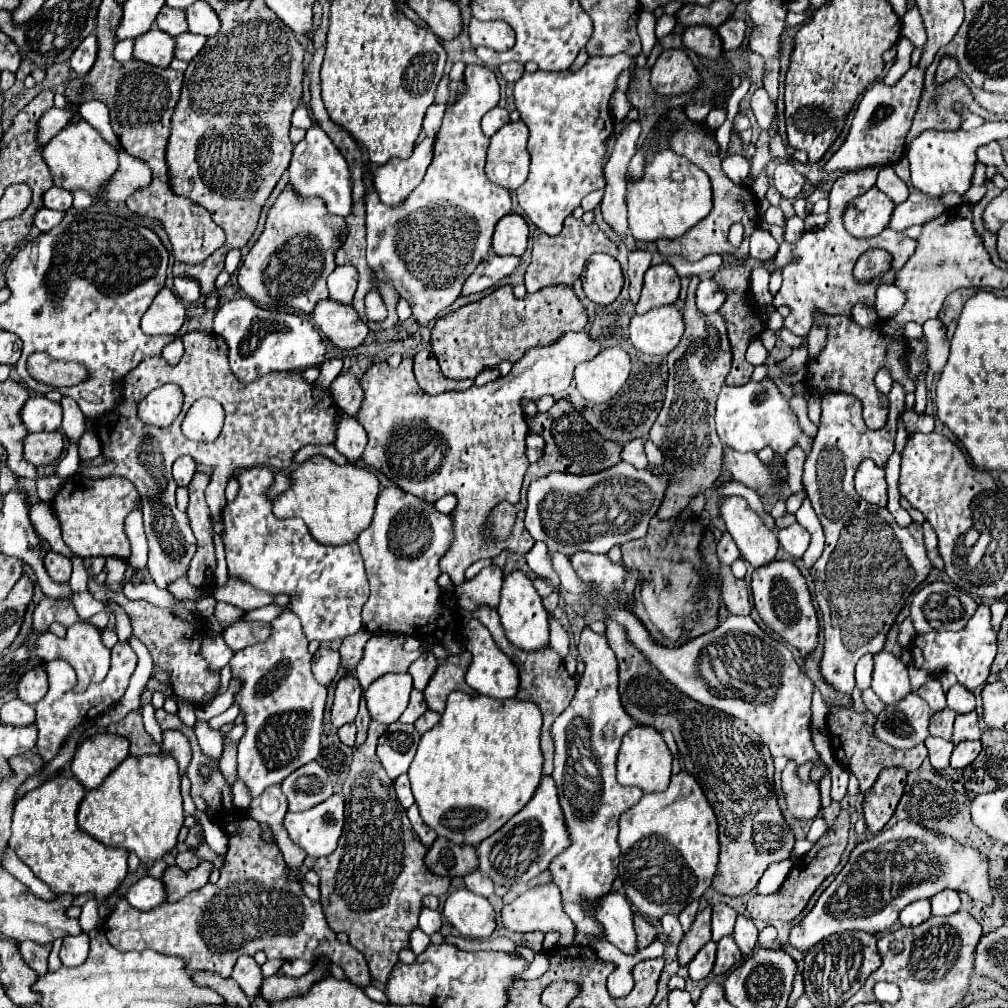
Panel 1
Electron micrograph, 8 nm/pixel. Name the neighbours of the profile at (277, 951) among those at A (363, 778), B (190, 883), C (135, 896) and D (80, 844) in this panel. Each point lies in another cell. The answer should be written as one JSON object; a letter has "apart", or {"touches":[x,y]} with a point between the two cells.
{"A":{"touches":[364,959]},"B":{"touches":[188,894]},"C":{"touches":[141,909]},"D":{"touches":[107,915]}}

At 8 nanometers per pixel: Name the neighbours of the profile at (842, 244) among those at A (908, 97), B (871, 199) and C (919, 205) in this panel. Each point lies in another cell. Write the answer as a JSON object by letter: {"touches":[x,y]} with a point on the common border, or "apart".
{"A":{"touches":[874,165]},"B":{"touches":[844,210]},"C":{"touches":[893,230]}}

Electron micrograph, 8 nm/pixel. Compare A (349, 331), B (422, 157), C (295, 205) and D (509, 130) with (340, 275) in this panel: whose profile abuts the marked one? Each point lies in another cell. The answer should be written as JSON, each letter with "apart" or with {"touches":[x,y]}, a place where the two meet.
{"A":{"touches":[338,302]},"B":"apart","C":{"touches":[326,280]},"D":"apart"}

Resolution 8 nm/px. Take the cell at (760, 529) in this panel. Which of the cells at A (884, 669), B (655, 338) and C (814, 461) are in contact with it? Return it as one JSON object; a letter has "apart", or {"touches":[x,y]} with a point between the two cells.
{"A":"apart","B":"apart","C":"apart"}

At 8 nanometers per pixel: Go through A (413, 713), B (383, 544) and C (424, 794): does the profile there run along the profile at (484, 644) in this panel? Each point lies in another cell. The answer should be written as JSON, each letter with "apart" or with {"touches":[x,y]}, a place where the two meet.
{"A":"apart","B":{"touches":[462,642]},"C":{"touches":[494,697]}}

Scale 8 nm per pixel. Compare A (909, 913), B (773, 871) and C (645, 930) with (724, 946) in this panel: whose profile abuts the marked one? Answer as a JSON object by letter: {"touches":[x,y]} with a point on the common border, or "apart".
{"A":"apart","B":"apart","C":"apart"}

